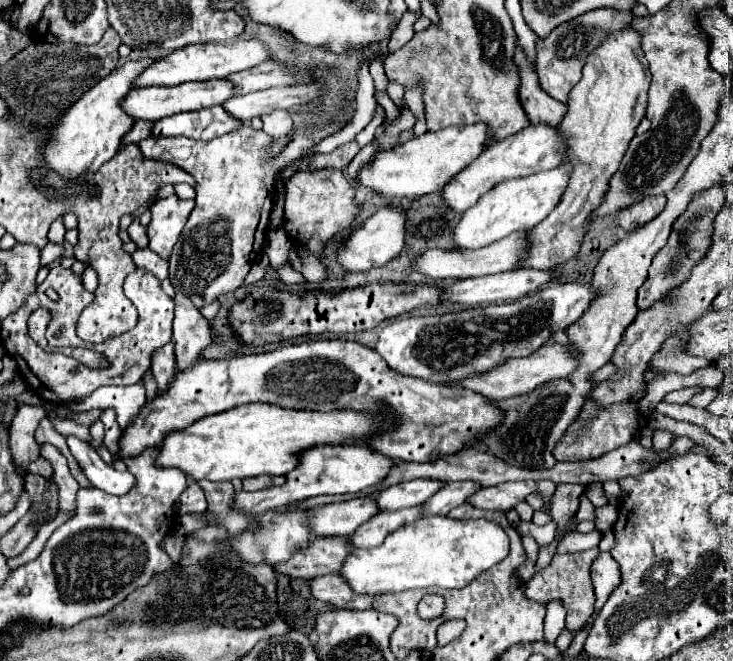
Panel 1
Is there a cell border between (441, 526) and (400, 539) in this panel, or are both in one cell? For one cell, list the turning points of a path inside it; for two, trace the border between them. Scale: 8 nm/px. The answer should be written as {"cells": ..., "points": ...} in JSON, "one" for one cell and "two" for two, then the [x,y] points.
{"cells":"one","points":[[405,540]]}

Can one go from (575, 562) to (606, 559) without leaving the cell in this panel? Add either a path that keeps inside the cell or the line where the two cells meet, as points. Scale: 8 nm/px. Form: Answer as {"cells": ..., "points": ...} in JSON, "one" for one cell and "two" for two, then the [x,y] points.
{"cells":"two","points":[[588,623],[589,618],[593,615],[593,612],[595,611],[595,593],[593,581],[591,578],[590,567],[592,566],[593,560],[601,552]]}

